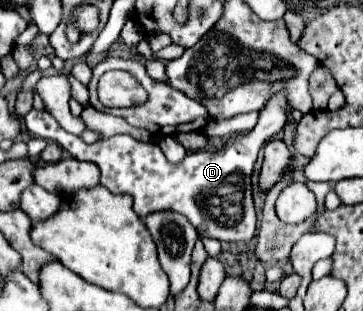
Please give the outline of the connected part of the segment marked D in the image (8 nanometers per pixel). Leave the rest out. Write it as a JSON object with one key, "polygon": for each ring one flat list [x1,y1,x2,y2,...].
{"polygon":[[278,92,270,98,264,110,260,110,258,124,248,134,232,136,222,150,198,150,188,152,180,164,170,164,154,142,140,142,132,136,112,136,94,144,82,142,82,138,64,132,58,122,44,110,32,108,24,124,26,128,44,138,64,146,74,158,92,162,100,168,100,184,112,194,130,194,134,198,134,212,144,218,158,210,176,210,196,226,198,234,248,244,256,232,256,212,252,202,250,176,258,150,276,136,288,120,286,92]]}

